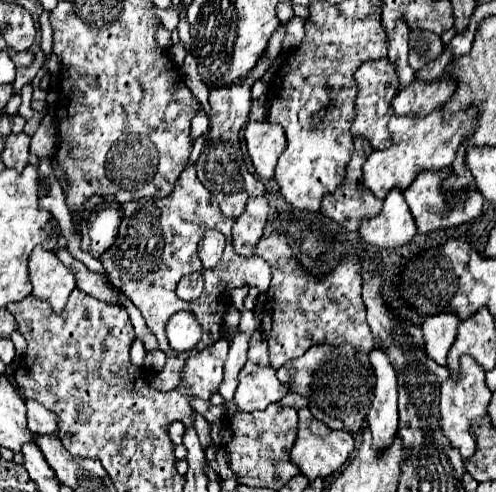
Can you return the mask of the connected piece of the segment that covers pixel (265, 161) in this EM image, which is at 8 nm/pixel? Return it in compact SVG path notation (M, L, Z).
M251 121L245 127L245 141L249 149L249 157L253 161L255 173L261 179L273 179L273 169L277 165L277 157L285 149L285 131L281 125L271 125L267 121Z

